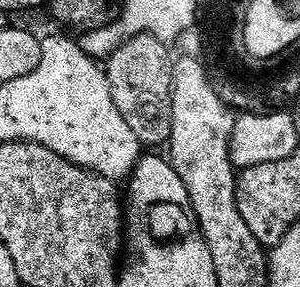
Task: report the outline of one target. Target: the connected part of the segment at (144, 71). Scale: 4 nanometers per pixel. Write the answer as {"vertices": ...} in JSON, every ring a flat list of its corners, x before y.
{"vertices":[[149,33,128,39,105,61,105,72,113,103,121,111,121,119,129,123,140,146,163,145,171,140,173,131,173,91,175,90,176,62,171,62,169,45]]}

